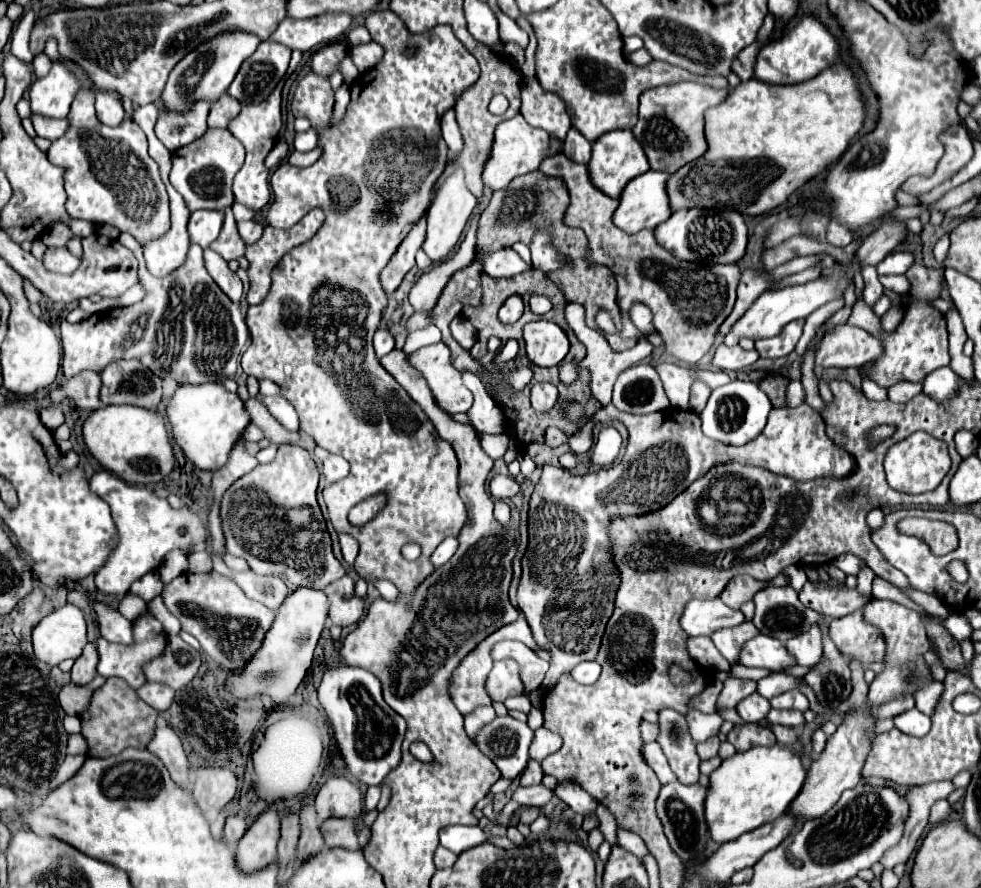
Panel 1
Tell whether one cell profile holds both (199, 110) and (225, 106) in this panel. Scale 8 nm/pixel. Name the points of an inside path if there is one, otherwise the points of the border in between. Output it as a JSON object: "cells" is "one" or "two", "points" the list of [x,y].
{"cells":"two","points":[[208,129],[207,118],[211,106],[214,104],[214,101]]}

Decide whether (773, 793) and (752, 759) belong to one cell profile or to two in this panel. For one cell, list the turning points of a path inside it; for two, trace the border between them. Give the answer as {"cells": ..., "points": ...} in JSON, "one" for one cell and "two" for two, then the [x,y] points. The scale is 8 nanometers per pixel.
{"cells":"one","points":[[764,776]]}

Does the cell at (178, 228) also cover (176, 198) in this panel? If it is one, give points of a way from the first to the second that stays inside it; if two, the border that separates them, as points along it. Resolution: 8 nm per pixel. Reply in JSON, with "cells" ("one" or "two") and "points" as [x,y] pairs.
{"cells":"one","points":[[178,213]]}

